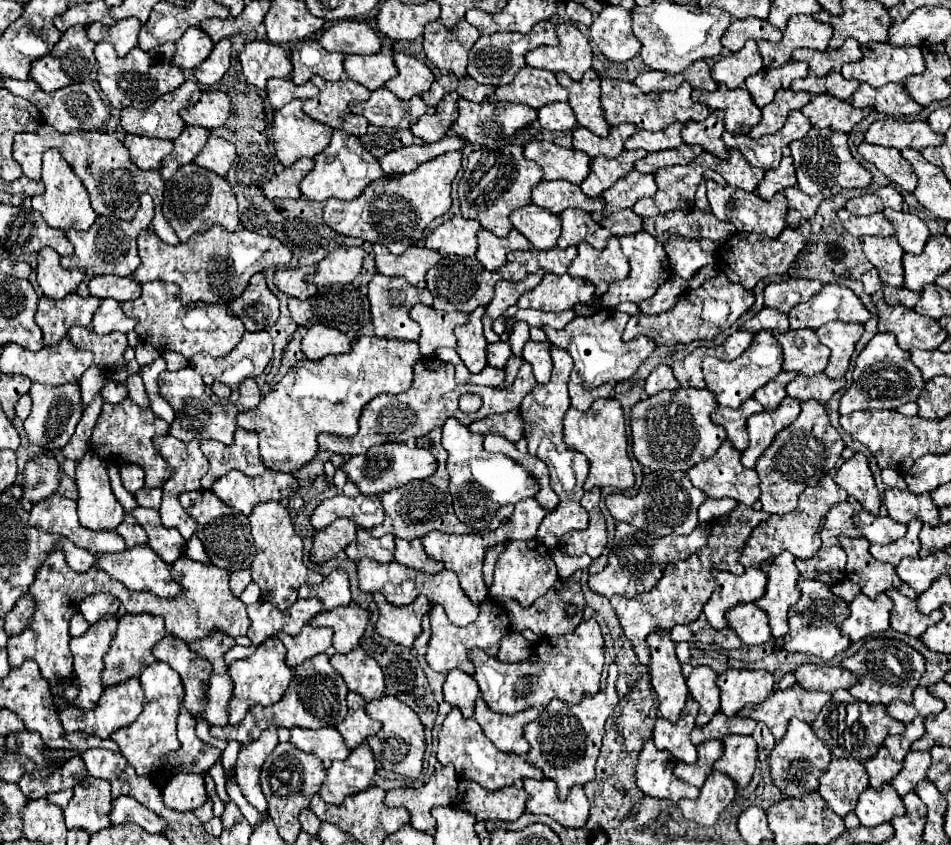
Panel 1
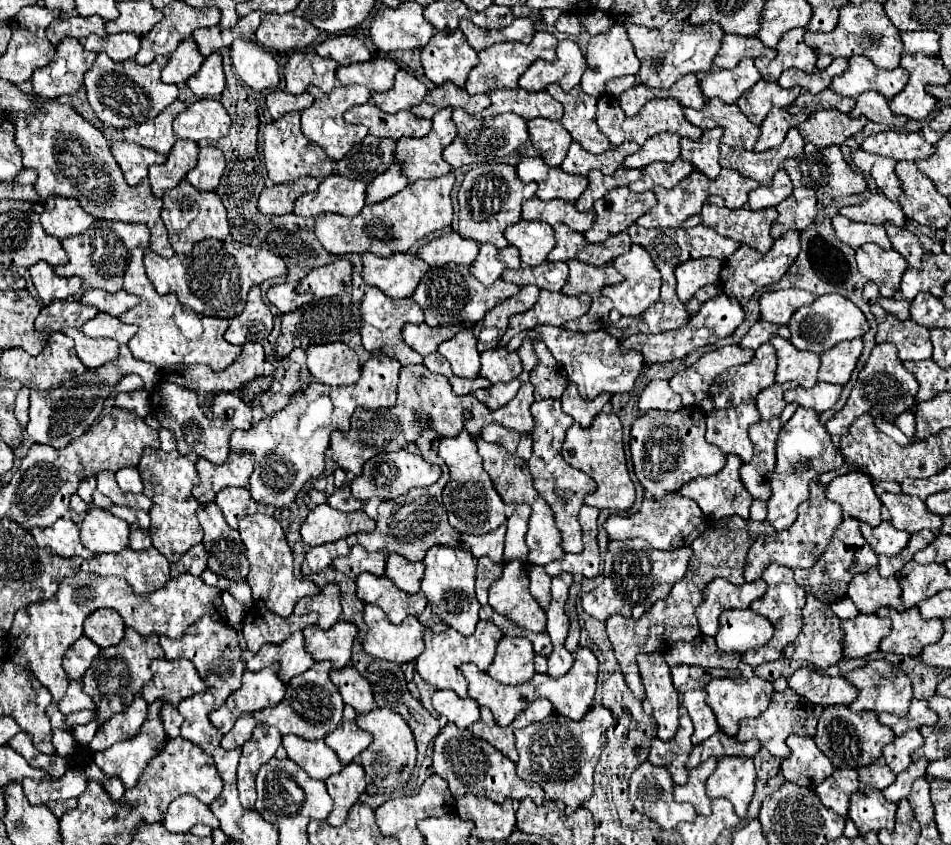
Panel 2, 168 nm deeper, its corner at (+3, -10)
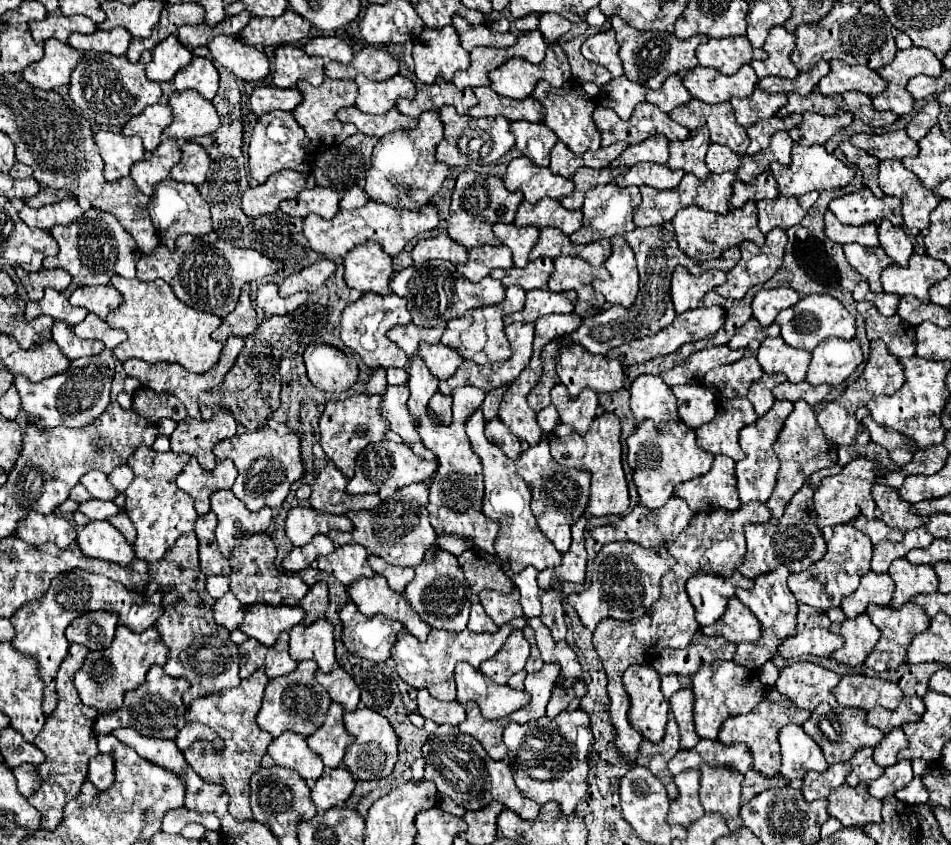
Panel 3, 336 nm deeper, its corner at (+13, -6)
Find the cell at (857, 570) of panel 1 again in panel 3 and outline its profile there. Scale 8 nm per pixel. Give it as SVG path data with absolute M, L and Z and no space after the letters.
M869 571L867 575L863 575L861 585L843 599L841 609L845 613L845 617L857 617L861 613L865 613L869 603L875 605L889 605L891 603L891 595L893 595L893 581L889 579L887 573L873 573Z

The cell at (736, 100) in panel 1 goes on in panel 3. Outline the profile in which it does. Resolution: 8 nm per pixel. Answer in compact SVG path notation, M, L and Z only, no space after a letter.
M691 99L683 107L671 111L669 117L687 129L707 127L711 143L731 147L731 151L735 151L737 155L745 155L745 149L749 147L745 127L737 123L729 101L707 105L699 99Z

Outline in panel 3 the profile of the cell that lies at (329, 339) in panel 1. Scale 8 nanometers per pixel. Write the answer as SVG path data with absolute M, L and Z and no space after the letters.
M325 343L309 345L303 359L311 383L327 393L349 391L359 377L355 357Z

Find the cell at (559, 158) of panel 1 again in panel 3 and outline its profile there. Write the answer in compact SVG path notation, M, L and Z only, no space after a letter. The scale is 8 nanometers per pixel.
M517 157L507 165L503 181L507 191L521 191L529 203L537 203L543 197L561 199L573 193L571 179L557 177L545 167L535 167L525 157Z

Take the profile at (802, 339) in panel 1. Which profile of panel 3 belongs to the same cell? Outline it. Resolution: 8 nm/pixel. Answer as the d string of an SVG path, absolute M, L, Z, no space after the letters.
M767 337L759 347L757 361L761 363L761 367L767 375L785 373L789 381L799 383L805 379L805 373L807 373L809 361L811 361L811 353L789 347L781 337L775 337L775 339Z

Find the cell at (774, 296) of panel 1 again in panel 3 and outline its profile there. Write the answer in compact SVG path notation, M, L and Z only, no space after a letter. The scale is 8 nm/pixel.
M777 287L759 291L753 299L753 317L761 327L769 327L781 309L787 309L799 301L799 293L791 287Z

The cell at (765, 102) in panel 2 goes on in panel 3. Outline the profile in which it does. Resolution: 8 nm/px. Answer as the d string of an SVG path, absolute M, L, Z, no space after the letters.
M757 87L753 91L753 95L747 97L747 99L739 99L739 97L731 99L737 123L741 123L743 127L751 127L761 119L773 117L785 103L787 103L787 95L785 93L771 95L771 93L759 91Z

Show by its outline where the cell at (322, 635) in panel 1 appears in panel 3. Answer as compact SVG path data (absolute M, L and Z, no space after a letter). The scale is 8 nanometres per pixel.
M281 633L277 643L271 647L264 646L256 639L247 639L238 646L241 679L249 677L261 667L271 679L279 675L289 675L291 671L295 671L297 663L289 657L287 647L289 647L287 633Z

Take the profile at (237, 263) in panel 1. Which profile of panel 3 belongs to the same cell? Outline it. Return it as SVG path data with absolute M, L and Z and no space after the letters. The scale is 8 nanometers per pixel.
M181 235L175 241L175 249L169 251L163 243L159 243L149 255L141 255L137 261L137 279L139 281L155 281L163 279L171 285L175 297L183 301L185 305L213 313L217 317L225 317L229 311L233 311L241 289L255 281L263 279L267 275L275 275L277 267L271 259L261 255L255 249L239 249L231 243L215 237L195 237L195 235Z

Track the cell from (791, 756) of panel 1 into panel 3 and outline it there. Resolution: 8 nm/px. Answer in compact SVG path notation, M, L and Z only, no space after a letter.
M785 725L779 731L781 775L785 779L803 779L807 771L825 771L827 761L819 745L803 731L801 725Z

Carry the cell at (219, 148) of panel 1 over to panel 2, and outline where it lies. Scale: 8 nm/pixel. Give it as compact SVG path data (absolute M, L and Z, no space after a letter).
M209 145L199 151L199 161L187 173L187 181L201 191L215 191L223 175L223 169L225 169L223 153L217 147Z

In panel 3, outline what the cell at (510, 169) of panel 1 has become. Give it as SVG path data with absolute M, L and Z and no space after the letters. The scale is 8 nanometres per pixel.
M465 171L457 177L457 185L451 195L447 233L455 243L463 245L465 249L473 249L479 245L499 245L499 239L493 235L491 227L495 223L513 223L521 201L523 195L509 193L501 179L497 177L481 179L473 171Z

